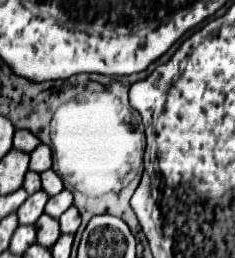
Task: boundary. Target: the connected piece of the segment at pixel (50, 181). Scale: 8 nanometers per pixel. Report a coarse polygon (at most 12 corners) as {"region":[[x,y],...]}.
{"region":[[54,170],[42,172],[42,190],[56,196],[64,190]]}

